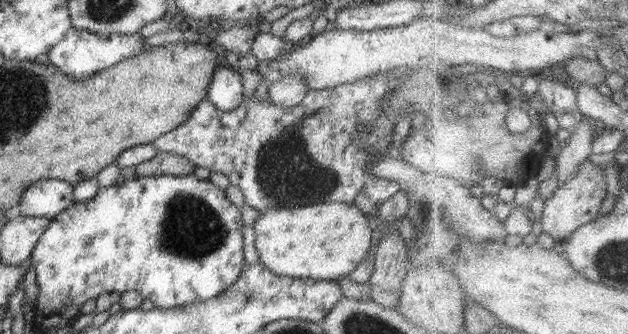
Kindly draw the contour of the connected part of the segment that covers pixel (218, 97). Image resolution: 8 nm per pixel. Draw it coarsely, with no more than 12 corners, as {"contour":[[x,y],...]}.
{"contour":[[219,64],[207,100],[219,110],[243,102],[241,76]]}

